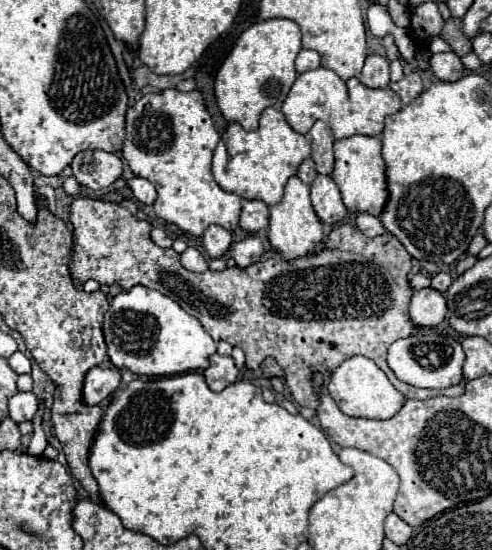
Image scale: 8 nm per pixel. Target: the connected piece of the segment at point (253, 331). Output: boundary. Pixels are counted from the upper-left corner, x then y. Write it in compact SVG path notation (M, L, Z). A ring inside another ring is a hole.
M77 196L71 206L71 222L75 228L71 276L77 286L93 278L99 284L107 284L107 286L119 284L121 290L125 292L141 284L145 288L153 288L173 298L185 312L189 312L201 322L201 326L211 334L215 342L225 340L231 346L239 346L247 356L247 362L245 362L247 368L255 370L267 356L273 356L277 364L283 368L285 384L299 406L309 406L315 410L319 406L315 386L317 388L321 386L323 372L335 370L343 360L351 356L371 358L387 374L389 382L407 398L425 400L433 396L461 396L463 394L461 384L449 386L445 390L421 390L421 388L409 386L401 382L399 378L395 378L395 374L385 362L387 348L395 340L407 338L413 332L413 322L407 316L407 304L411 300L411 286L407 282L407 274L411 270L411 256L407 256L407 250L389 232L375 238L367 238L355 226L339 224L329 232L329 238L319 254L307 254L295 260L287 260L277 250L269 250L259 262L247 268L233 266L221 272L207 270L207 272L197 274L181 266L179 254L173 248L165 250L165 248L155 246L153 240L149 238L151 224L133 218L131 212L117 202ZM313 370L319 372L315 380L311 378Z

